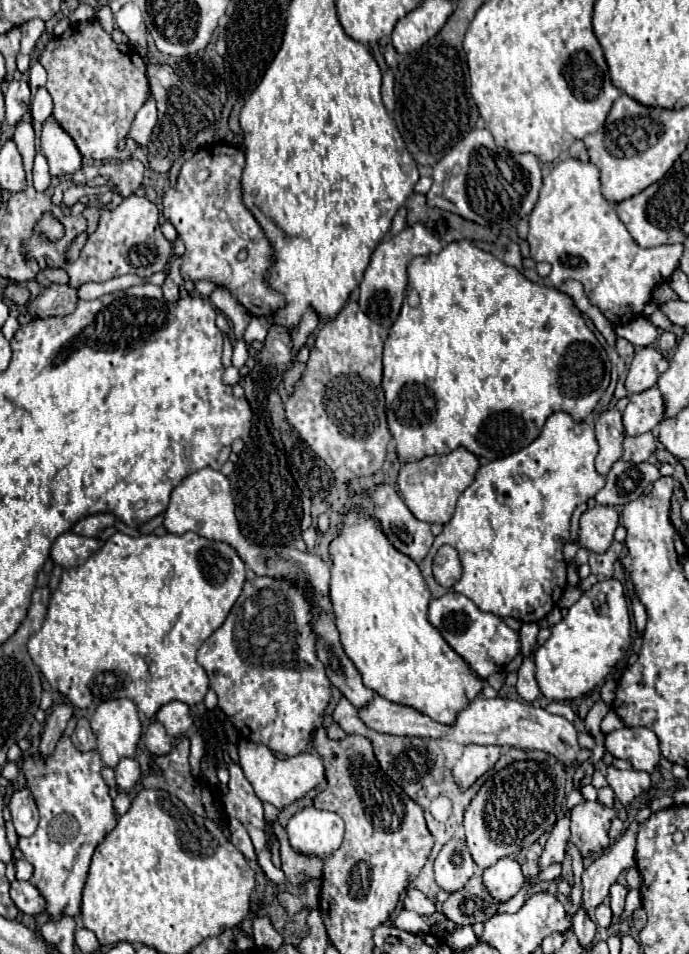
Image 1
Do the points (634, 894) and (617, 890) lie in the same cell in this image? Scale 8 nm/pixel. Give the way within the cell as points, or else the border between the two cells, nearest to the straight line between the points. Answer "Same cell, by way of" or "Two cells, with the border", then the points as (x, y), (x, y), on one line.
Two cells, with the border (616, 921), (620, 919), (621, 915), (624, 912), (628, 888)

